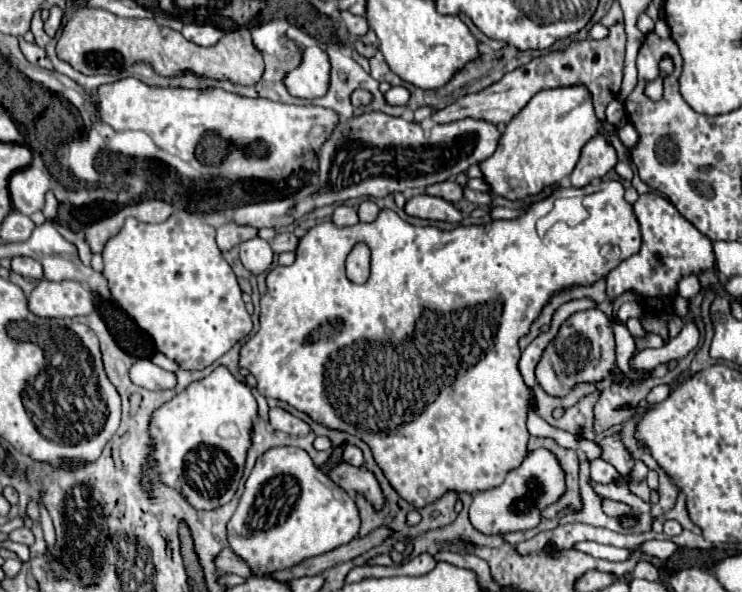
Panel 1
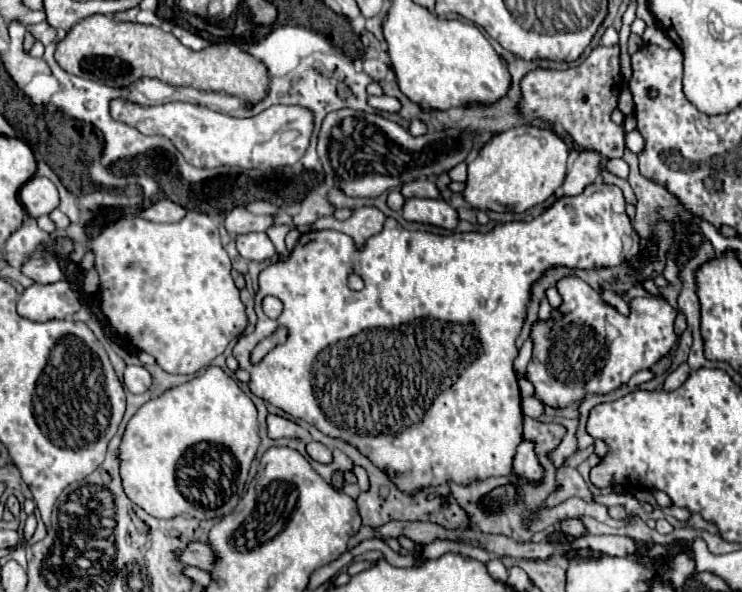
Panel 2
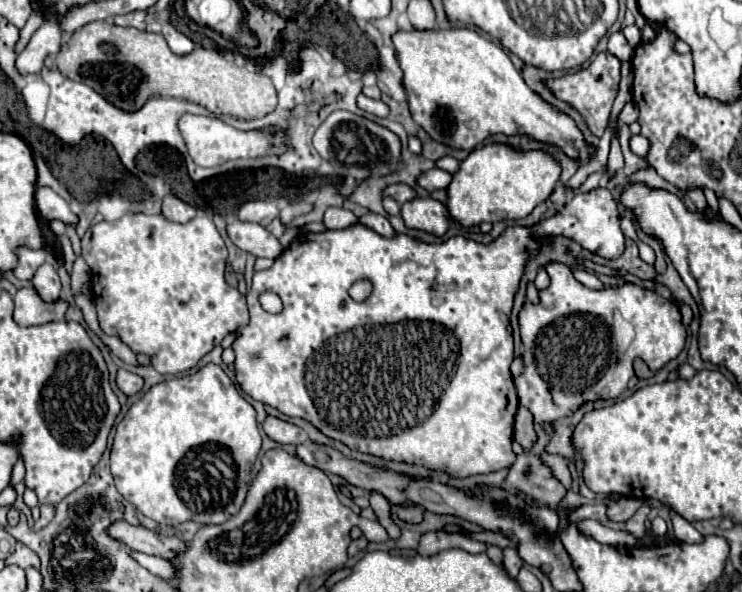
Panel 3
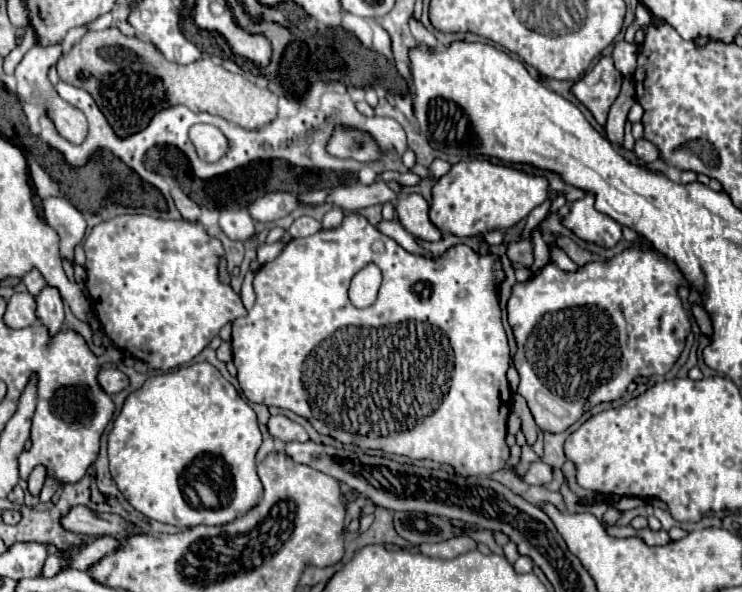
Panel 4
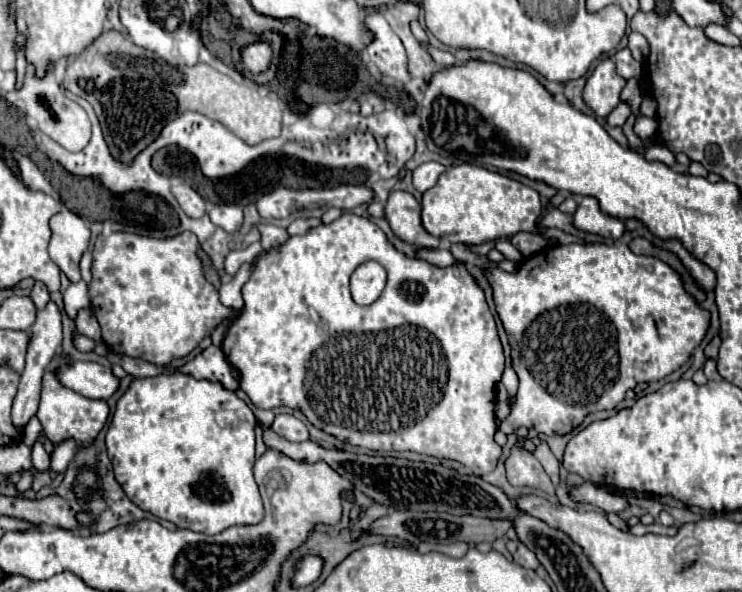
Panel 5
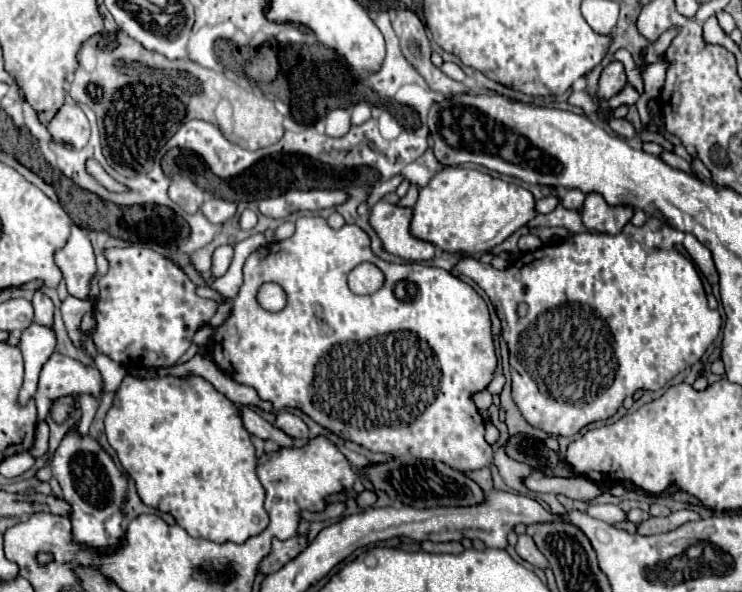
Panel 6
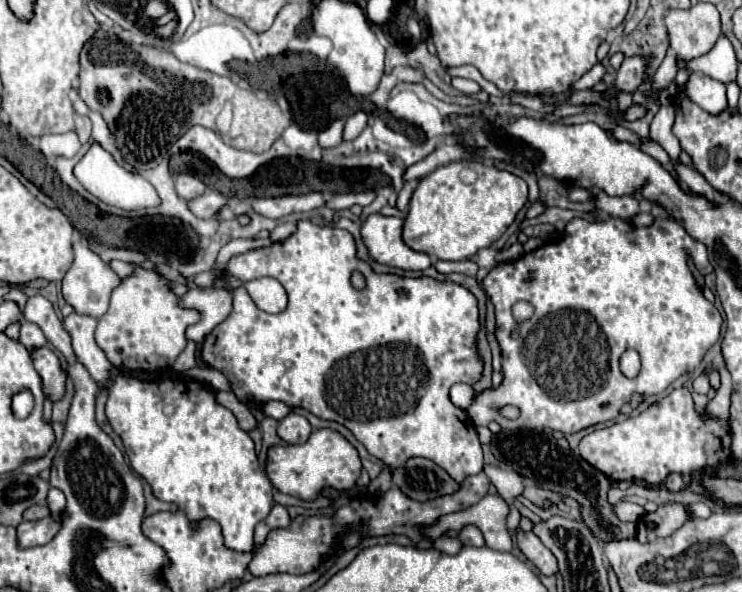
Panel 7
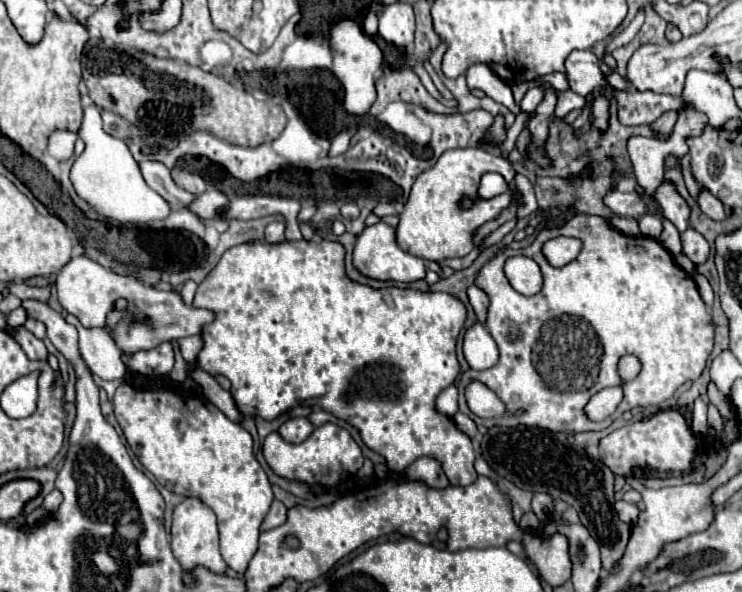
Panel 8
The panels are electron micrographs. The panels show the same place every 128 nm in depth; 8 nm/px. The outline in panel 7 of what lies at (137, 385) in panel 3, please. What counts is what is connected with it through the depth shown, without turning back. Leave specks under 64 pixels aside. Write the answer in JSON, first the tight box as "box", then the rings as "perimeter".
{"box":[30,346,66,400],"perimeter":[[[42,346],[42,348],[32,348],[30,358],[34,362],[36,372],[42,376],[44,382],[44,394],[52,400],[60,400],[64,394],[64,382],[66,382],[66,372],[60,368],[60,362],[56,354]]]}

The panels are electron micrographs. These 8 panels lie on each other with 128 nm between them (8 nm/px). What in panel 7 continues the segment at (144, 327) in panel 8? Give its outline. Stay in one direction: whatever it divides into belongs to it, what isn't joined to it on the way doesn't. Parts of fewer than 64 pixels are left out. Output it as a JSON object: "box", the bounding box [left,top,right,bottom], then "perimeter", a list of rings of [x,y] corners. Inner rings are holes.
{"box":[62,240,232,344],"perimeter":[[[80,240],[74,244],[74,262],[62,280],[62,296],[74,308],[74,312],[78,312],[82,316],[102,318],[108,308],[110,294],[116,286],[120,286],[120,282],[122,282],[122,278],[106,262],[102,262],[100,256],[96,256],[88,248],[86,240]],[[188,284],[188,292],[180,296],[180,306],[192,308],[200,314],[200,320],[186,330],[186,338],[200,344],[204,342],[204,336],[208,336],[208,332],[212,332],[212,328],[232,310],[232,294],[224,288],[198,290],[194,284]]]}

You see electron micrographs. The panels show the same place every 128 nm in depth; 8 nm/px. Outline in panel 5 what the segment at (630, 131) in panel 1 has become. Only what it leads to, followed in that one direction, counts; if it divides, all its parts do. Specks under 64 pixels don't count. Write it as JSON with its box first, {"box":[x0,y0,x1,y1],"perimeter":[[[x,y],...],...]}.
{"box":[640,144,676,166],"perimeter":[[[656,144],[656,146],[652,146],[652,148],[642,148],[640,152],[642,152],[644,156],[648,156],[648,160],[660,160],[660,162],[664,162],[664,164],[668,164],[668,166],[674,166],[674,164],[676,164],[674,154],[672,154],[664,144]]]}

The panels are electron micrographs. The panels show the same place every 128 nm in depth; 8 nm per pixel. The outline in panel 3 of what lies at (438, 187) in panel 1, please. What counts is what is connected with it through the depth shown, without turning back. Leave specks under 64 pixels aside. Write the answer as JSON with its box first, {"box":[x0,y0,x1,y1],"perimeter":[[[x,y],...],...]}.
{"box":[382,184,416,206],"perimeter":[[[392,184],[392,186],[386,186],[382,190],[382,196],[390,196],[390,198],[394,198],[402,206],[404,202],[416,198],[416,192],[410,186],[406,186],[406,184]]]}

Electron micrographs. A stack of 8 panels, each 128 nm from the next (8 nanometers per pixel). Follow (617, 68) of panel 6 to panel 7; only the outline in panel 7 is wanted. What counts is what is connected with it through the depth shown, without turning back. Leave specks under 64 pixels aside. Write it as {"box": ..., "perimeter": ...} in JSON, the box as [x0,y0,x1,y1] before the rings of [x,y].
{"box":[614,56,648,92],"perimeter":[[[644,56],[624,58],[620,70],[616,72],[614,86],[624,92],[634,92],[642,82],[646,82],[646,68],[648,68],[648,58]]]}

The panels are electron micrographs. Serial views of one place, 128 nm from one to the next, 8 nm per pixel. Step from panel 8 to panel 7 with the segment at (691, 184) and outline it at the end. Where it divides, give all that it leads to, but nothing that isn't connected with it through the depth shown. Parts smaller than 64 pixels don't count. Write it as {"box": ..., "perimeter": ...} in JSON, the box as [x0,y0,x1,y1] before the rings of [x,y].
{"box":[650,88,680,162],"perimeter":[[[668,88],[660,92],[660,112],[654,116],[650,126],[650,138],[656,140],[674,162],[680,162],[680,142],[672,132],[674,126],[674,100],[668,104]]]}

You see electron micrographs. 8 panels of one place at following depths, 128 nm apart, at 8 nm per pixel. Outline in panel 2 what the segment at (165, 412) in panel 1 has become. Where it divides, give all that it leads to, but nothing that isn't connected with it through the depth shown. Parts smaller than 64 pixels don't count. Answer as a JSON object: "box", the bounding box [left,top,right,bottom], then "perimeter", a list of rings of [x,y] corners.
{"box":[118,366,258,520],"perimeter":[[[210,366],[204,374],[148,400],[128,420],[118,448],[122,486],[126,496],[154,518],[170,520],[182,514],[190,514],[198,520],[224,518],[236,508],[244,494],[244,482],[258,446],[256,406],[238,388],[234,378],[218,366]]]}

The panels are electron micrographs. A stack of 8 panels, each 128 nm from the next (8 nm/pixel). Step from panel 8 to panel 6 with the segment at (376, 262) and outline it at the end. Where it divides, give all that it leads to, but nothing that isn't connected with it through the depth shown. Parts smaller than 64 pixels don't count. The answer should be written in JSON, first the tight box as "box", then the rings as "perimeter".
{"box":[370,200,434,262],"perimeter":[[[380,200],[370,208],[370,226],[378,234],[382,248],[388,254],[412,262],[426,262],[434,256],[434,246],[416,240],[408,232],[410,220],[412,220],[410,208],[398,208],[394,204],[388,204],[386,200]]]}

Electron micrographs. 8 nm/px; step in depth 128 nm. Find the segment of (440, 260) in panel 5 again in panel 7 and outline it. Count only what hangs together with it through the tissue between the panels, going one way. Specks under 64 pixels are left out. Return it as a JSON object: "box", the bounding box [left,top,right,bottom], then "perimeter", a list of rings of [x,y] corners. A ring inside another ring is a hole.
{"box":[466,212,722,434],"perimeter":[[[598,212],[596,218],[592,220],[586,220],[586,218],[572,218],[568,224],[566,224],[566,230],[564,230],[564,238],[560,242],[554,242],[554,244],[544,244],[540,246],[538,250],[532,250],[528,254],[522,254],[518,260],[514,262],[500,262],[494,270],[488,272],[488,276],[484,278],[484,290],[488,292],[494,308],[496,308],[496,340],[500,344],[500,352],[502,352],[502,382],[500,386],[496,388],[486,388],[482,392],[476,392],[474,396],[474,402],[468,406],[466,414],[470,416],[470,420],[474,424],[480,424],[480,426],[488,426],[488,422],[498,422],[502,428],[550,428],[550,430],[560,430],[564,434],[570,434],[570,432],[580,432],[588,426],[594,426],[594,424],[602,424],[602,422],[608,422],[608,420],[614,420],[618,414],[620,414],[620,408],[624,404],[630,402],[632,394],[642,394],[642,396],[652,396],[652,394],[660,394],[664,392],[676,378],[684,376],[684,374],[692,374],[700,360],[704,358],[704,354],[716,344],[716,340],[720,338],[720,326],[722,326],[722,318],[720,318],[720,312],[714,308],[712,302],[708,302],[690,268],[688,268],[688,262],[686,262],[686,256],[682,252],[682,242],[686,238],[686,230],[684,226],[674,220],[674,218],[658,218],[650,228],[636,228],[632,222],[628,220],[622,220],[622,218],[614,218],[614,216],[608,216],[608,214],[602,214]],[[518,300],[526,300],[534,306],[534,314],[530,320],[526,322],[516,322],[514,316],[512,316],[512,306],[518,302]],[[628,348],[634,348],[638,350],[640,358],[642,358],[642,370],[640,374],[634,378],[634,380],[628,380],[626,376],[622,376],[622,372],[618,370],[618,358],[624,350]],[[504,404],[512,404],[512,406],[518,406],[520,408],[520,418],[518,420],[506,420],[504,416],[500,416],[498,408],[504,406]]]}

